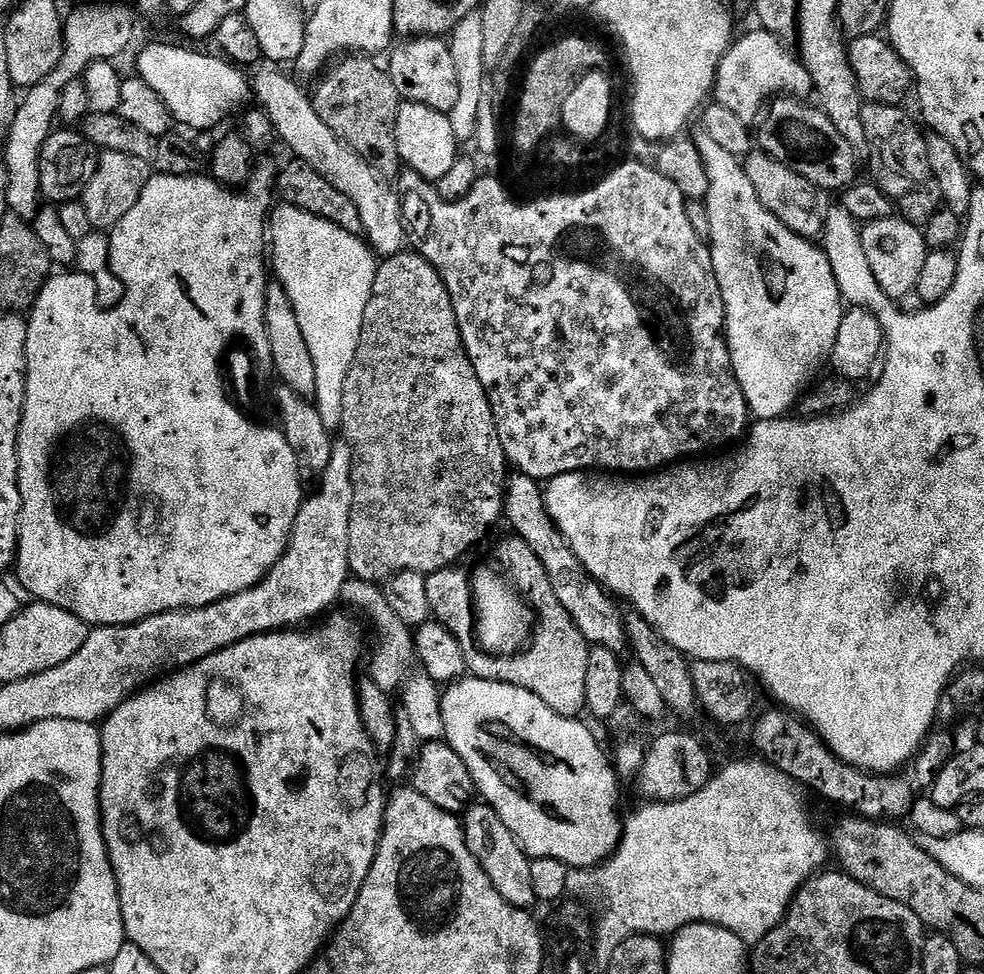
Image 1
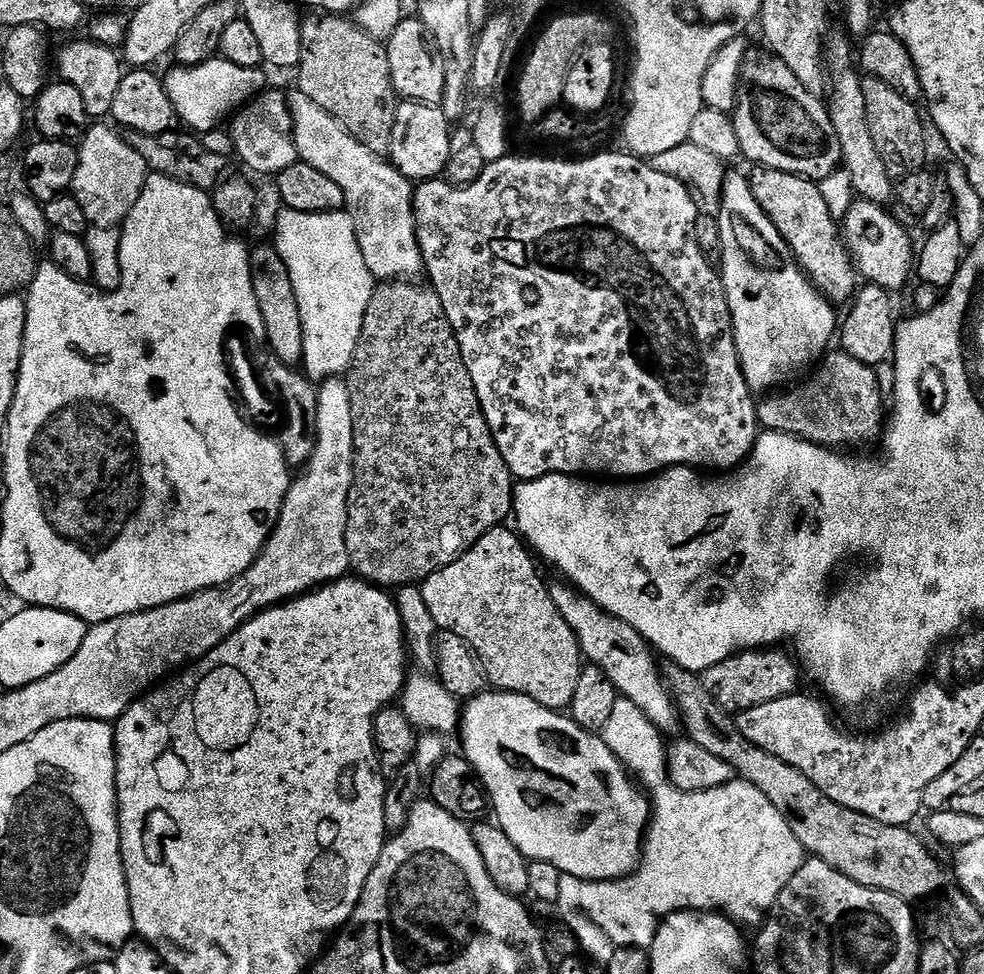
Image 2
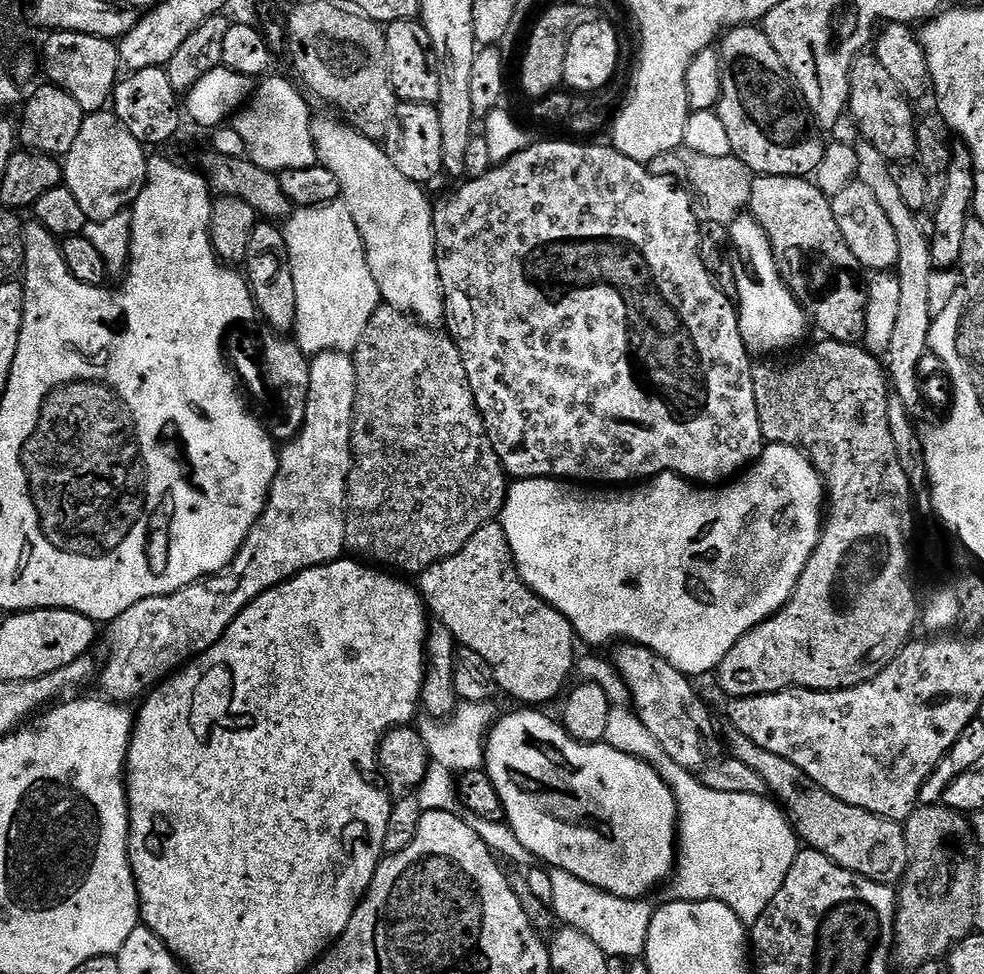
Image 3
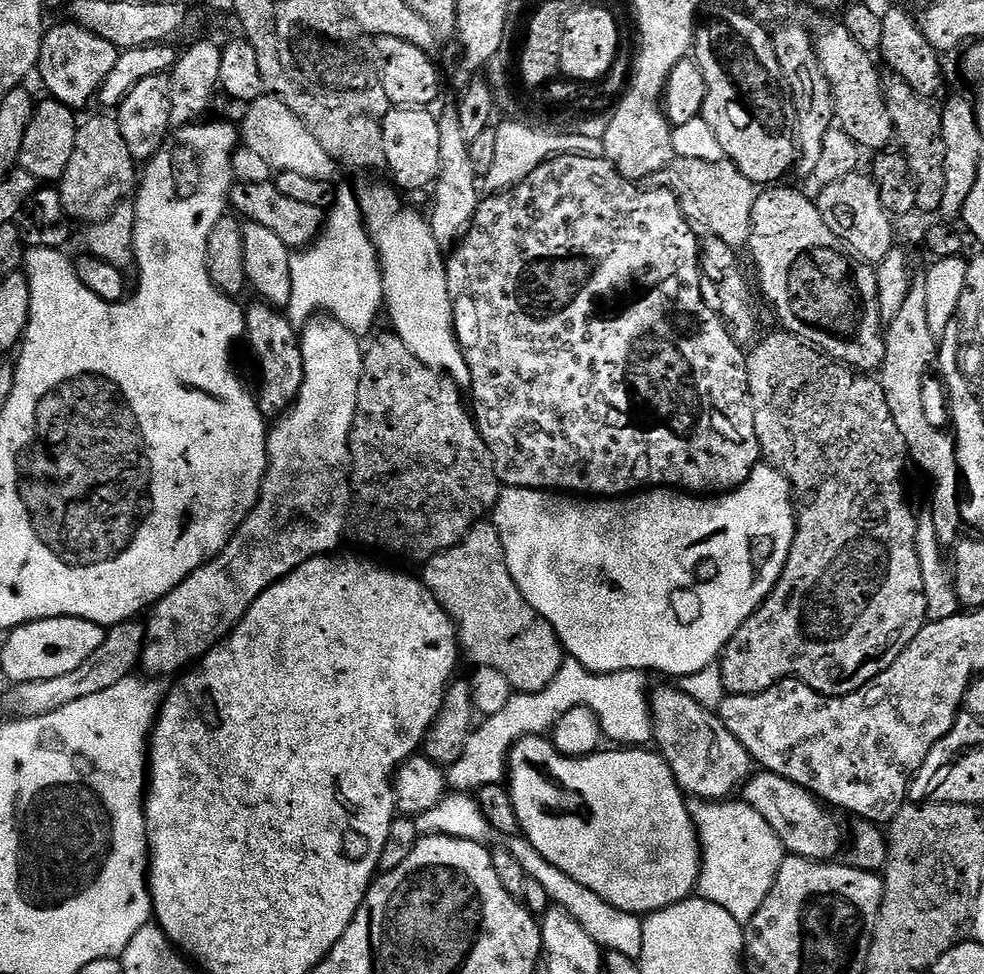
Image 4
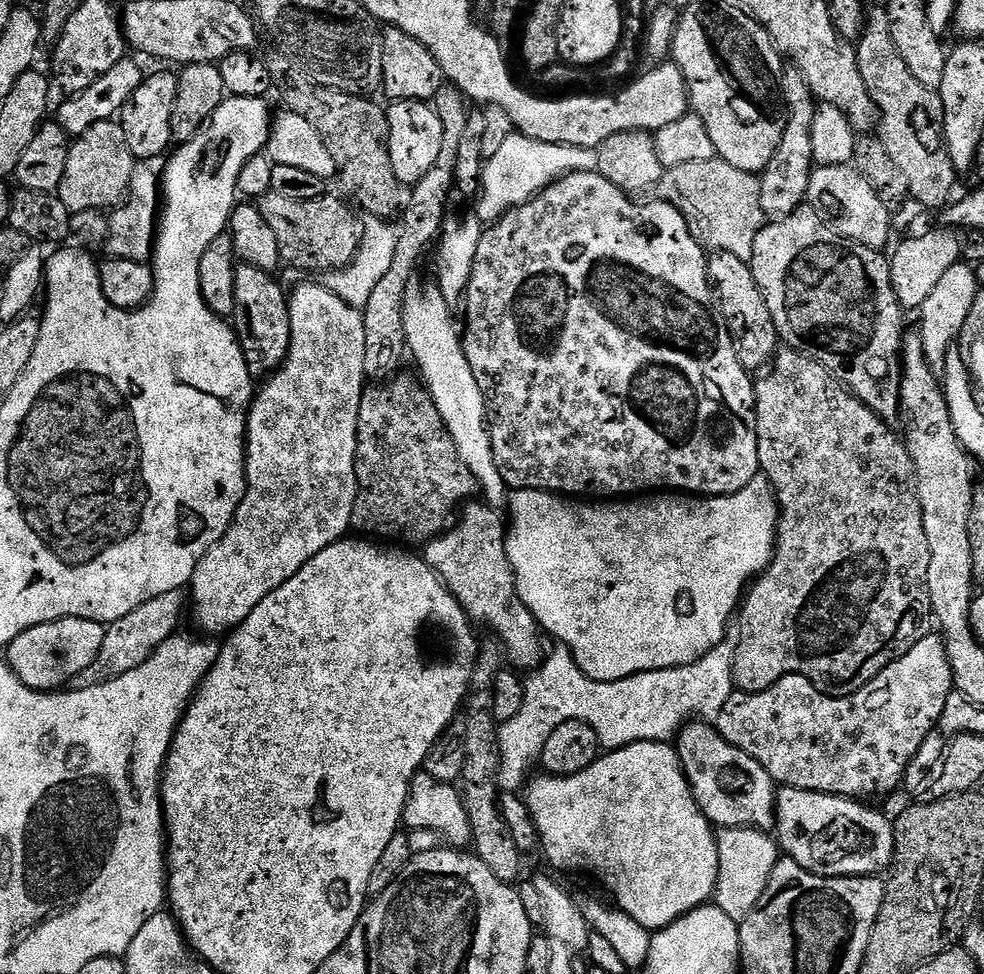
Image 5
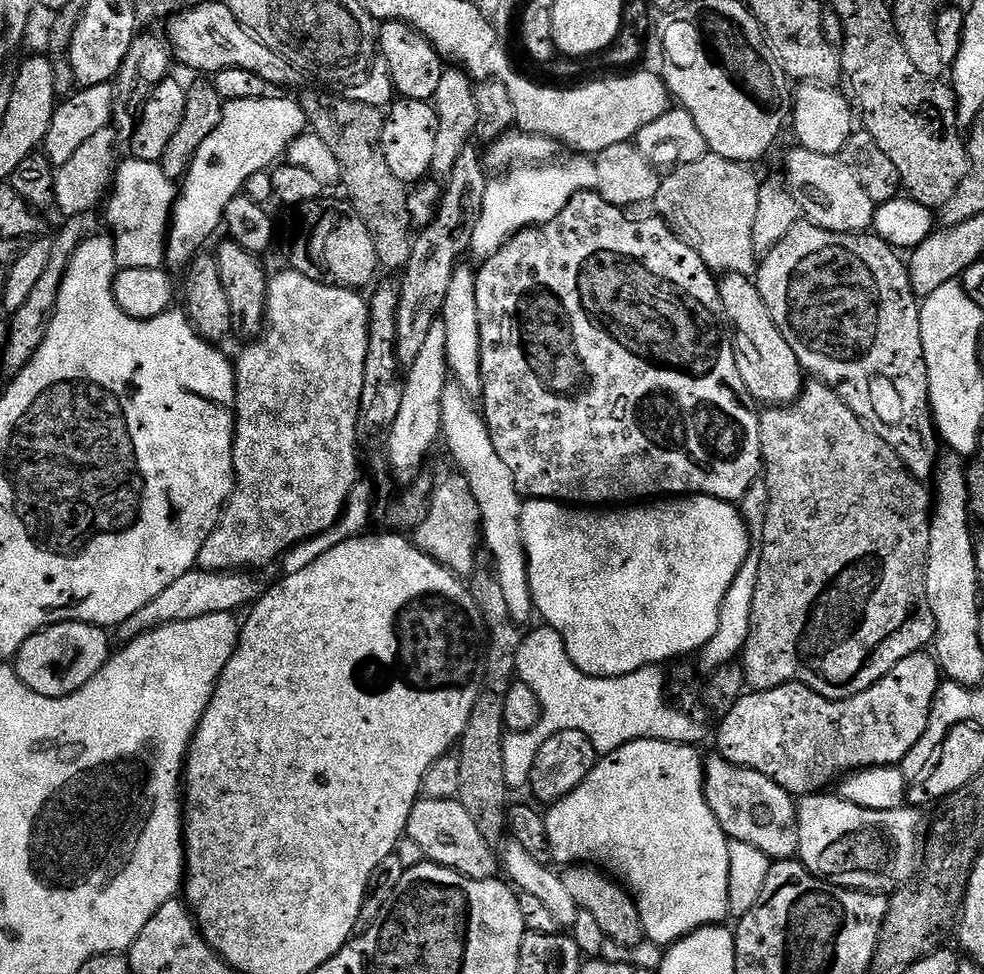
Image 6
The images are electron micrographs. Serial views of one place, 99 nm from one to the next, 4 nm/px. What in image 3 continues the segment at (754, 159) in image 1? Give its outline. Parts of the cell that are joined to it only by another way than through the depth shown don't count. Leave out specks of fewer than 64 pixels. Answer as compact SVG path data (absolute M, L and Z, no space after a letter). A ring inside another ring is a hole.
M756 176L752 181L748 208L772 243L772 253L784 285L792 291L792 297L800 303L814 328L821 332L819 335L842 344L863 341L868 297L866 280L860 263L842 238L842 230L838 230L838 222L834 222L831 199L811 179L802 176Z

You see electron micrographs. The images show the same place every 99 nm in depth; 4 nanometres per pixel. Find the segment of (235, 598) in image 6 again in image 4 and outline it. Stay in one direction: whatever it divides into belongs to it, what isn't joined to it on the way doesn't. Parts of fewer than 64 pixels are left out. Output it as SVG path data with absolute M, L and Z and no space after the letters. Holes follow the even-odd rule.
M129 622L114 624L107 629L102 646L78 666L78 670L70 670L70 674L61 674L59 678L46 678L42 682L26 682L17 684L8 696L8 704L15 715L20 718L54 714L54 710L62 710L62 706L70 706L70 702L78 702L78 698L90 698L90 694L102 694L102 690L110 690L110 686L118 686L127 676L137 671L144 655L146 628L143 623Z

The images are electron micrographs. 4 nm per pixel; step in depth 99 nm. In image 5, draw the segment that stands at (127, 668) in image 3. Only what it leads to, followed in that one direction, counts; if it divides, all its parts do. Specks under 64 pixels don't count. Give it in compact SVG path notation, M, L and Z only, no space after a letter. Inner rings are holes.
M323 283L300 284L296 289L291 289L288 302L290 312L290 350L284 359L284 365L276 369L271 376L259 385L258 391L252 397L252 404L248 408L248 435L244 441L244 469L246 470L246 494L234 514L232 524L226 530L226 534L198 562L198 566L192 575L190 585L190 616L196 619L196 624L204 632L221 632L227 634L243 622L250 610L266 598L266 594L273 592L282 582L294 578L298 570L310 558L322 554L326 546L336 544L345 539L352 528L352 515L354 514L354 502L356 501L356 431L358 430L358 410L364 397L366 387L365 365L365 327L363 326L363 314L361 309L352 308L338 294L334 294Z

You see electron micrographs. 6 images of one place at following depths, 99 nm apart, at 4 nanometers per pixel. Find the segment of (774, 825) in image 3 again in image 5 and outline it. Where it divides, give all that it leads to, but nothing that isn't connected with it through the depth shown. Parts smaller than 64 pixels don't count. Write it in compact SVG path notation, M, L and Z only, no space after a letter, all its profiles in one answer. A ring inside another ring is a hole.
M726 828L717 835L716 845L718 882L714 900L732 920L739 922L754 910L754 906L758 906L758 898L762 898L778 859L778 844L767 831L759 828Z

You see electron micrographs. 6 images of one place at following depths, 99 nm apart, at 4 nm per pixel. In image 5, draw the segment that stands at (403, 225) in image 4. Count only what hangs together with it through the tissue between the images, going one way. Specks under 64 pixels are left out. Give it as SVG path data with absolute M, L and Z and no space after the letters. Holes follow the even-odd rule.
M436 286L413 287L405 298L405 338L407 351L420 367L419 379L432 396L434 406L466 466L476 479L483 503L491 508L503 509L509 503L510 489L494 462L492 434L488 422L488 405L484 402L482 390L474 379L474 370L466 362L464 345L458 328L452 325L453 311Z

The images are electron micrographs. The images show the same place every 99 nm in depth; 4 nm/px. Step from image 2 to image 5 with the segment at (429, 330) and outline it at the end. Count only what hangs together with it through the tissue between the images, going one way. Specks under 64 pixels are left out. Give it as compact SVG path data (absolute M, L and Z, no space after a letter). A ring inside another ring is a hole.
M402 375L392 376L379 385L381 388L364 389L356 431L356 501L352 528L365 537L392 546L423 546L453 527L462 506L477 495L478 485L466 462L462 462L428 389L415 375Z

